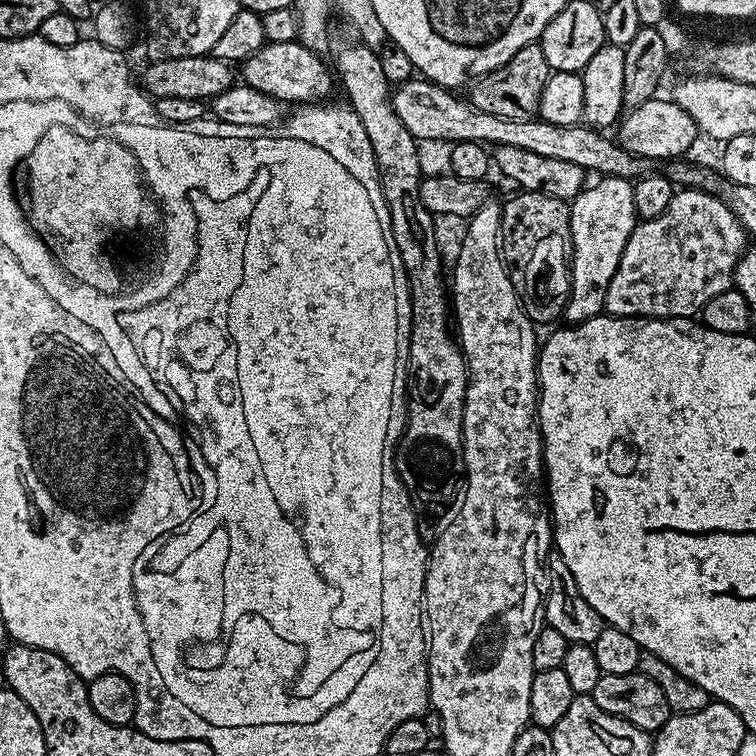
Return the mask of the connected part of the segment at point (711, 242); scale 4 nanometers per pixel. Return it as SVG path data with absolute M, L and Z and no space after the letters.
M681 187L662 214L650 220L640 220L630 234L626 250L622 250L622 262L618 262L614 278L610 278L604 312L610 316L638 316L654 320L695 317L710 298L733 287L736 267L749 247L748 232L726 202L700 188Z

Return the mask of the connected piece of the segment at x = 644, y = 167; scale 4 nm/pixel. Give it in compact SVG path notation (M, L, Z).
M413 78L399 85L392 93L392 105L405 122L414 123L417 137L437 136L451 140L479 140L489 142L496 140L497 145L522 146L536 154L548 158L565 159L582 166L585 171L598 172L600 176L621 177L624 180L637 180L643 176L653 175L659 169L659 161L634 155L626 151L615 139L608 139L605 133L584 124L574 127L554 126L539 118L531 120L515 120L514 118L498 118L498 114L486 114L486 110L478 110L467 99L459 100L455 91L434 84L427 78Z

